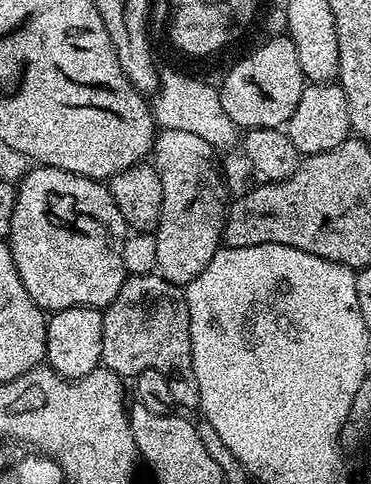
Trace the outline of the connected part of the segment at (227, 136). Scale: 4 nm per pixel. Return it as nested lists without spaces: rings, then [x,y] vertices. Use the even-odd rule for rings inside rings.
[[[161,69],[160,84],[152,100],[153,119],[160,128],[189,131],[198,138],[203,138],[217,151],[237,147],[239,133],[236,124],[223,109],[220,92],[212,92],[195,84],[193,75],[180,74],[176,70]]]

